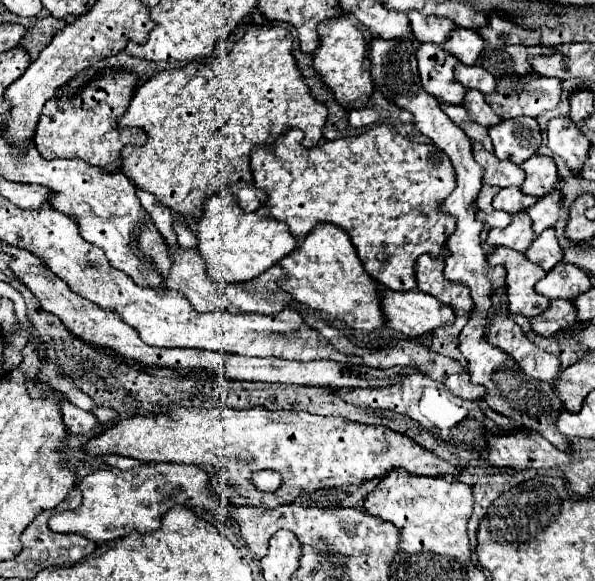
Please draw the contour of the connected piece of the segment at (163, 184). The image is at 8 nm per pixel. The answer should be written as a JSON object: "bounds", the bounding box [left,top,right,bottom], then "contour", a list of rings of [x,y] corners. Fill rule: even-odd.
{"bounds":[119,25,327,225],"contour":[[[251,25],[249,31],[233,45],[233,49],[217,59],[193,61],[181,69],[161,71],[143,83],[127,109],[119,119],[121,127],[141,127],[149,139],[145,145],[127,145],[121,153],[123,173],[141,189],[155,193],[157,199],[183,215],[193,225],[201,213],[203,197],[217,191],[237,193],[239,205],[251,213],[267,203],[267,193],[259,191],[253,183],[249,169],[249,153],[257,143],[271,145],[287,127],[299,127],[305,131],[305,145],[313,147],[323,137],[323,125],[327,121],[327,107],[319,103],[307,79],[303,77],[293,53],[291,33],[285,27],[275,25]]]}

